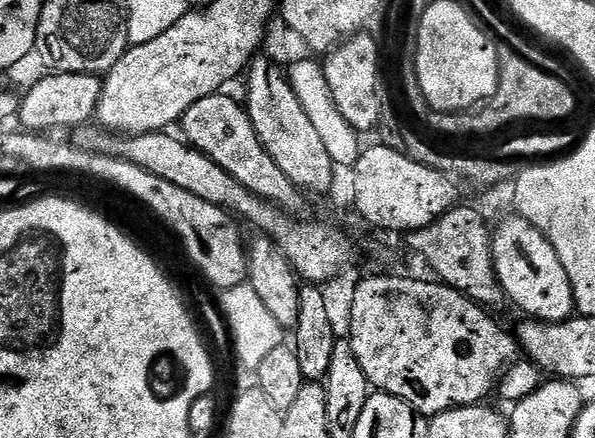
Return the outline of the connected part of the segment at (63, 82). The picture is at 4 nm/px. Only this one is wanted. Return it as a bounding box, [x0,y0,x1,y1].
[17,72,103,133]

